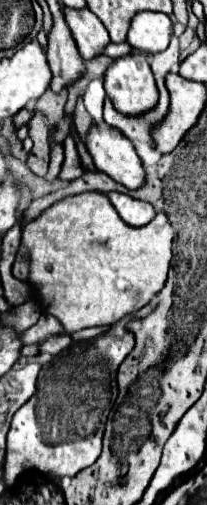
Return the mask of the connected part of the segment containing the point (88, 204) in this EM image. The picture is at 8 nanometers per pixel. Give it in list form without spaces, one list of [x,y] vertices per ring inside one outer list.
[[[81,192],[49,206],[41,216],[27,222],[21,232],[21,246],[29,254],[29,286],[39,298],[41,310],[55,316],[67,334],[83,328],[107,328],[125,314],[141,310],[163,288],[171,260],[173,230],[165,214],[157,214],[149,224],[133,228],[115,212],[105,194]]]

